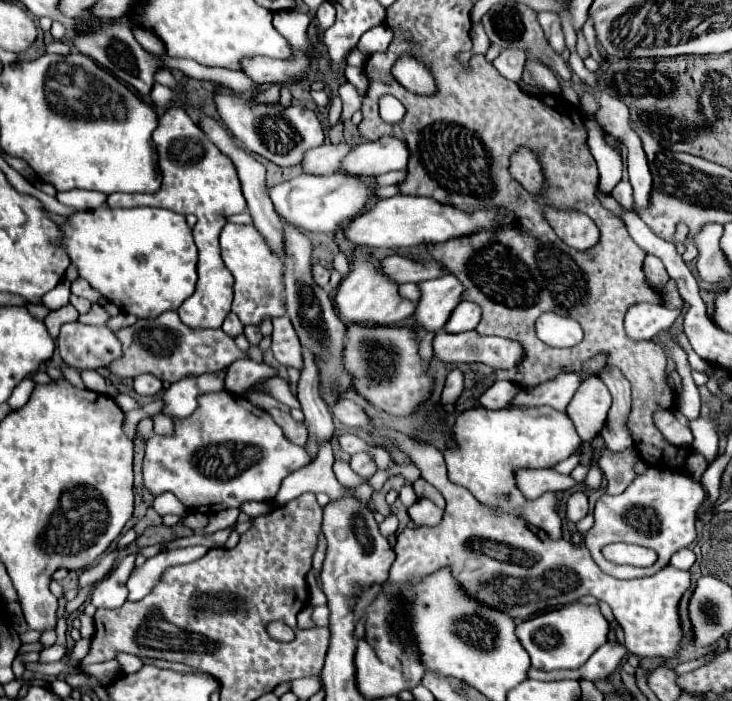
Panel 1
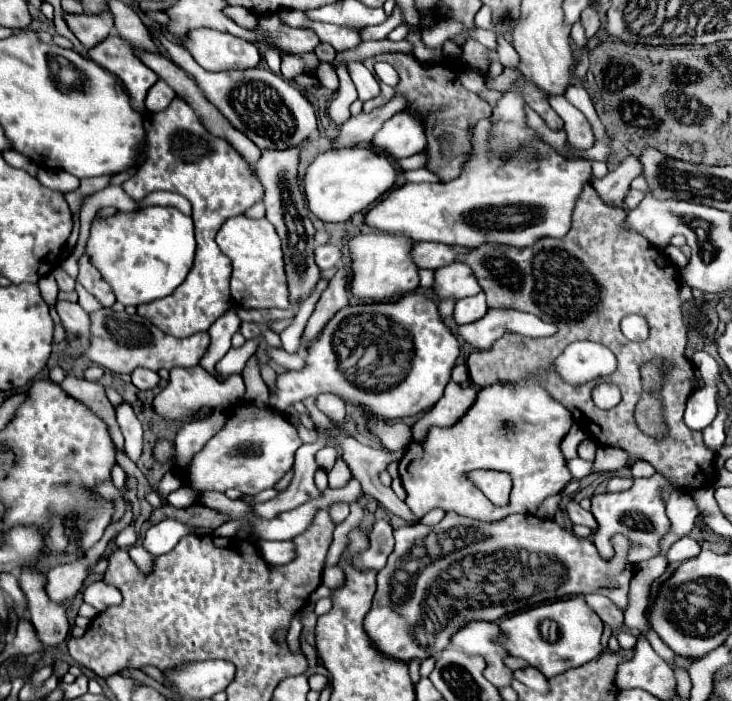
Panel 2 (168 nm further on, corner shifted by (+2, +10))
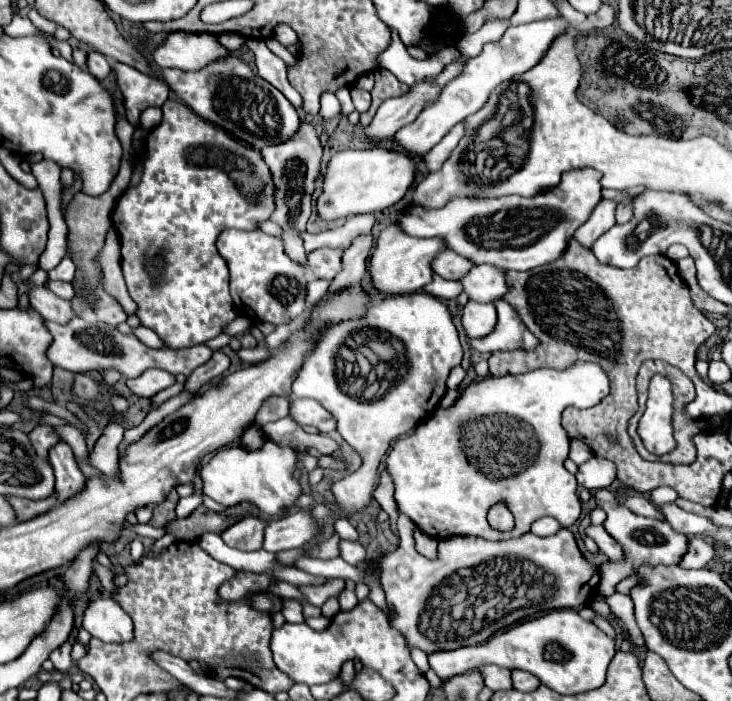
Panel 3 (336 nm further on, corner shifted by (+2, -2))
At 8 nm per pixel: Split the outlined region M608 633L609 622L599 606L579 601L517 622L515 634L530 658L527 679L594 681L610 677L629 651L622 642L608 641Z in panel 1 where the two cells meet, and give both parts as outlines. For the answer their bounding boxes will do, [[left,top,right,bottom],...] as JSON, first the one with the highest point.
[[515,601,609,671],[527,641,629,681]]

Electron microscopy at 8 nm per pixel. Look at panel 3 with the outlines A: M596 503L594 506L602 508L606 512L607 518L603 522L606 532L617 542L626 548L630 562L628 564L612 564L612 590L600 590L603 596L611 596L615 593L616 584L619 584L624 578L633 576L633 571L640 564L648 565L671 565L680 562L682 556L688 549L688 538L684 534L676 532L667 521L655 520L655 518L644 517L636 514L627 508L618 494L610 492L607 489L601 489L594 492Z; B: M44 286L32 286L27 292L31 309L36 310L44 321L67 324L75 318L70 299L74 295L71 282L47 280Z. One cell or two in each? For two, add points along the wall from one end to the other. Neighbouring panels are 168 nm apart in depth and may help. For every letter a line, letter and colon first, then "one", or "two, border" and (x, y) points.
A: one
B: two, border (45, 284), (57, 295), (69, 300)

